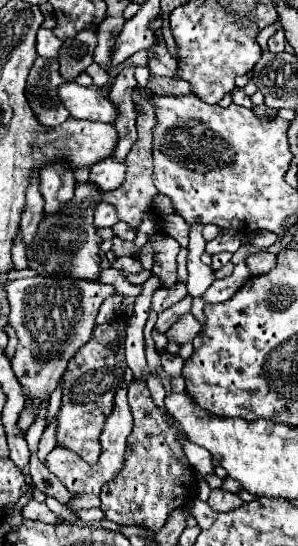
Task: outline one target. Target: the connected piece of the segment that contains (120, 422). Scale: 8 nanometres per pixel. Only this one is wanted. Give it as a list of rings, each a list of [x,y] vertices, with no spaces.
[[[121,382],[121,386],[117,388],[117,404],[113,408],[113,414],[109,416],[109,422],[105,422],[105,430],[101,434],[101,458],[97,464],[89,466],[82,458],[71,452],[66,448],[57,446],[49,452],[47,456],[47,468],[67,486],[67,490],[71,494],[101,494],[101,486],[105,486],[109,480],[113,480],[121,466],[125,464],[125,450],[127,450],[127,438],[131,436],[131,430],[133,430],[133,418],[131,418],[131,410],[129,410],[129,404],[127,404],[127,388],[125,388],[125,382]]]

